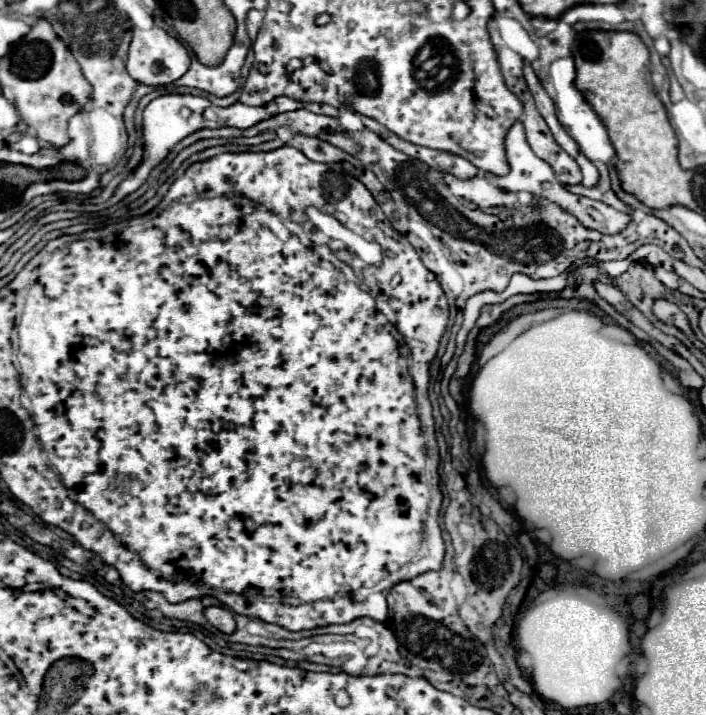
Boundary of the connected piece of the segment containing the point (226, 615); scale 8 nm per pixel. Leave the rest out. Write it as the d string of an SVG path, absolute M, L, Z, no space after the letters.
M212 606L212 608L206 608L206 618L208 622L218 628L220 632L224 634L232 634L236 632L236 620L234 620L234 614L222 606Z

